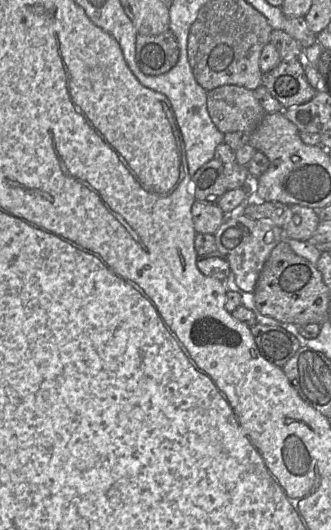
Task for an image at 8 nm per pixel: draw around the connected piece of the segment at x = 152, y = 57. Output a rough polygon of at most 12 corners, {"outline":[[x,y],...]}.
{"outline":[[171,29],[137,34],[135,61],[146,75],[161,75],[179,58]]}

